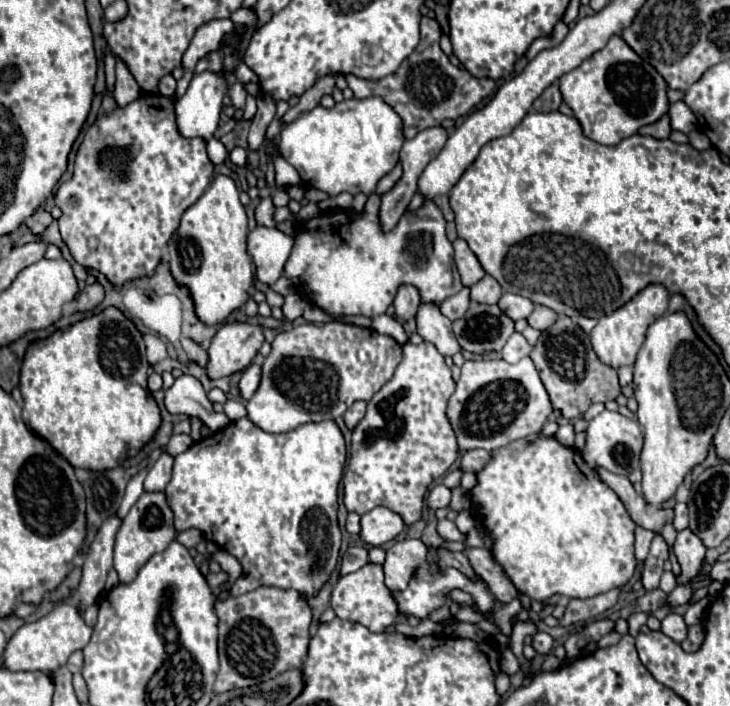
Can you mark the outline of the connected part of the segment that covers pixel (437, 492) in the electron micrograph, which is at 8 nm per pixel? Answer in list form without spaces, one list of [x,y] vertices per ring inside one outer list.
[[[442,483],[434,485],[428,493],[428,499],[426,499],[428,507],[430,509],[440,509],[440,507],[448,507],[450,505],[450,489],[444,487]]]

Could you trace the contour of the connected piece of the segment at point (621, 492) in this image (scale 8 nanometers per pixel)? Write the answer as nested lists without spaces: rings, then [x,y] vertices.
[[[602,467],[596,469],[600,479],[620,497],[620,501],[624,503],[626,511],[630,513],[632,521],[644,529],[650,529],[654,533],[662,531],[666,523],[672,523],[672,517],[674,517],[674,511],[670,507],[654,507],[654,505],[648,505],[642,495],[638,495],[632,487],[632,483],[628,481],[628,477],[624,475],[614,475]]]

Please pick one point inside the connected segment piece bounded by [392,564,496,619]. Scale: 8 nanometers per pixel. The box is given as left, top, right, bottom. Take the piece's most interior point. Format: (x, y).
(427, 591)

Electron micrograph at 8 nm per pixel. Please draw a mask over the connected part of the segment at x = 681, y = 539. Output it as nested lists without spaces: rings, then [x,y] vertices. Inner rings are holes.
[[[682,529],[674,541],[674,553],[682,567],[682,575],[678,577],[678,583],[688,583],[694,575],[700,573],[706,547],[702,539],[698,539],[698,535],[694,535],[690,529]]]

